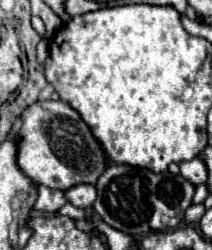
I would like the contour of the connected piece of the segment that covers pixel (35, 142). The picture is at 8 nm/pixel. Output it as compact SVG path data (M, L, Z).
M38 101L22 115L18 135L18 165L38 185L68 191L76 185L96 185L98 177L108 169L108 157L100 149L100 141L92 137L92 129L64 101Z

